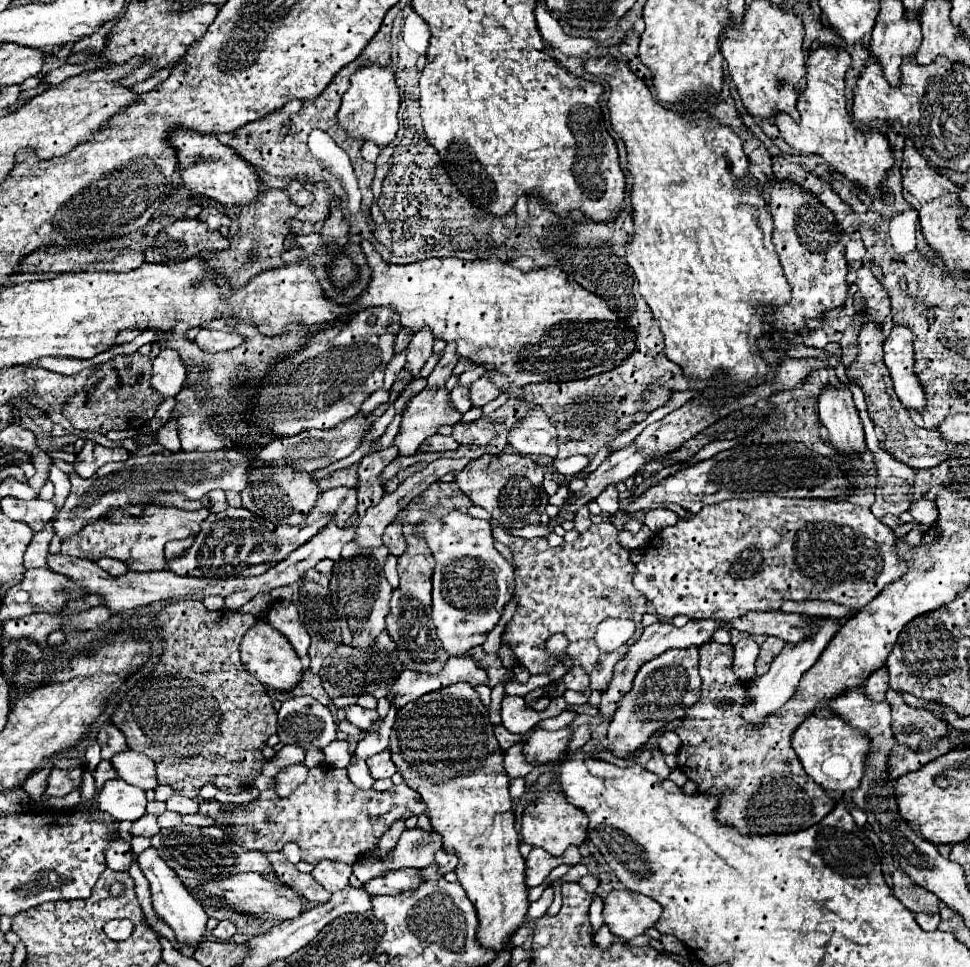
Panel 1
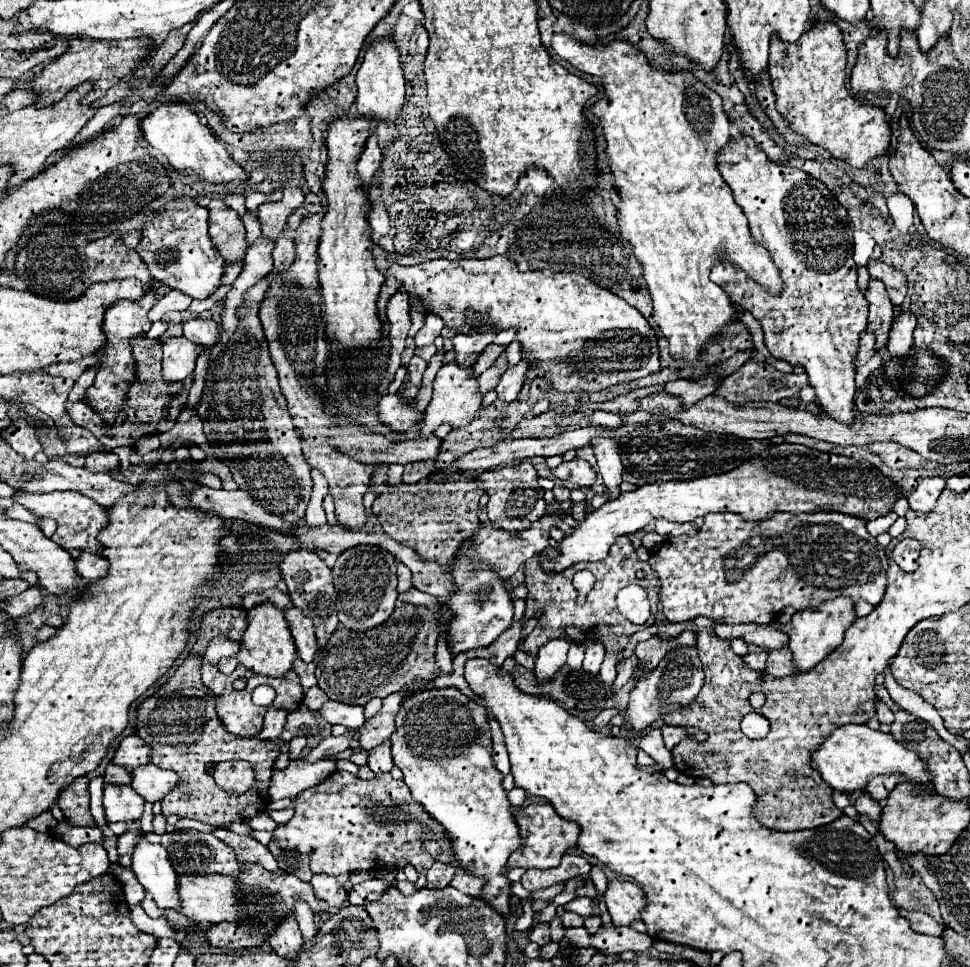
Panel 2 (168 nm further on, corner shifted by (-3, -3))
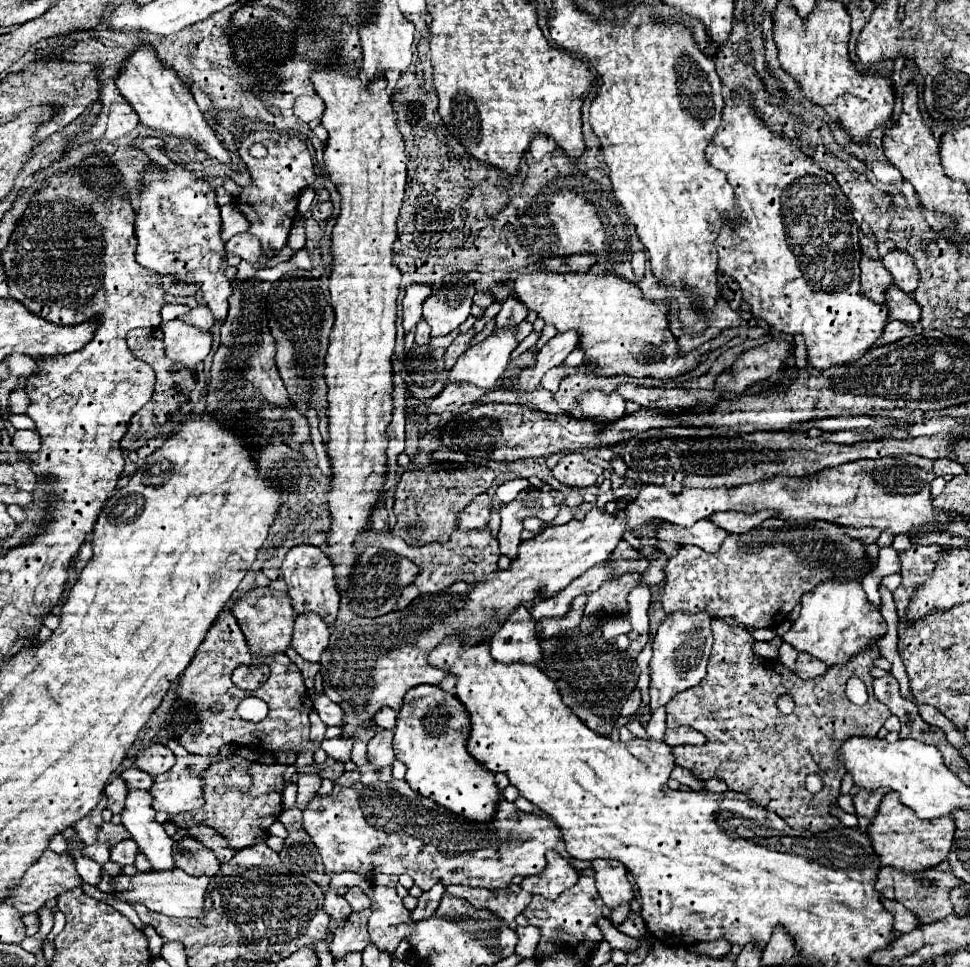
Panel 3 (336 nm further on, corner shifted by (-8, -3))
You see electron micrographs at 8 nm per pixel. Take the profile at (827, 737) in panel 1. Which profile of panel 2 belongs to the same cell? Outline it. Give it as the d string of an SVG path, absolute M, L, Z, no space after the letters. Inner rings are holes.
M841 725L811 753L813 767L821 773L823 781L837 791L863 791L869 781L885 773L901 773L913 785L925 785L933 789L925 763L915 751L905 749L889 733L873 731L867 725Z

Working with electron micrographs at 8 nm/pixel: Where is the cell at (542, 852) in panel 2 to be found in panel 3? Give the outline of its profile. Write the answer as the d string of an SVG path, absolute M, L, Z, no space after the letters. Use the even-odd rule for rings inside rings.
M364 765L354 771L354 777L350 773L344 773L344 781L336 781L332 795L316 795L304 811L304 827L318 847L328 875L344 871L362 875L408 873L422 891L432 889L432 885L436 885L438 881L444 887L470 885L486 889L506 889L514 875L538 875L546 867L544 853L548 849L554 849L560 841L562 833L558 831L558 827L554 827L554 823L550 823L550 819L538 817L534 813L526 815L504 797L500 797L498 801L494 819L490 819L488 823L470 823L466 817L460 819L436 801L414 793L406 781L392 781L392 775L388 775L386 771L388 767L376 769L374 765Z

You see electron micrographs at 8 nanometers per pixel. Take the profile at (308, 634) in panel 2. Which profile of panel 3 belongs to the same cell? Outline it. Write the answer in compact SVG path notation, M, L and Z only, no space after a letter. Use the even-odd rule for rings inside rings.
M302 613L296 617L294 633L292 633L292 647L300 657L310 663L318 663L322 651L328 647L330 627L322 621L320 615Z

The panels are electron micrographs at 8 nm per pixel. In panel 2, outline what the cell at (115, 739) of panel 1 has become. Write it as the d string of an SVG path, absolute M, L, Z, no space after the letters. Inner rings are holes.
M129 735L119 741L119 747L115 749L111 761L121 767L139 767L149 763L149 757L151 757L149 745L145 745L137 735Z

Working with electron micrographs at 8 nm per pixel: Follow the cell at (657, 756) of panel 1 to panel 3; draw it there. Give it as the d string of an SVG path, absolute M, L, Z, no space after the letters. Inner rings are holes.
M658 707L652 711L652 717L646 725L646 733L650 739L658 739L658 741L664 739L664 731L666 731L664 719L666 719L666 707Z

